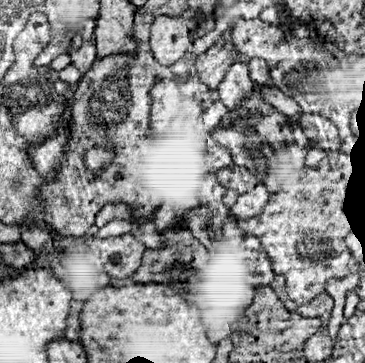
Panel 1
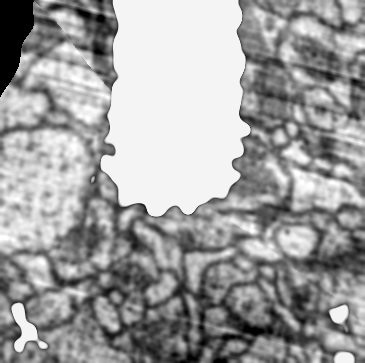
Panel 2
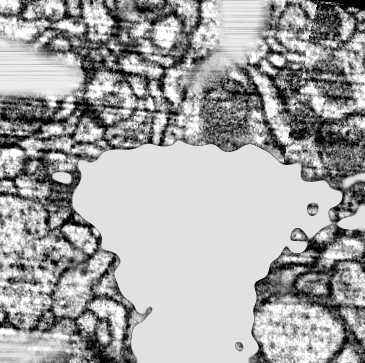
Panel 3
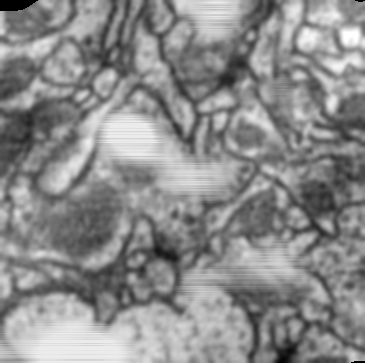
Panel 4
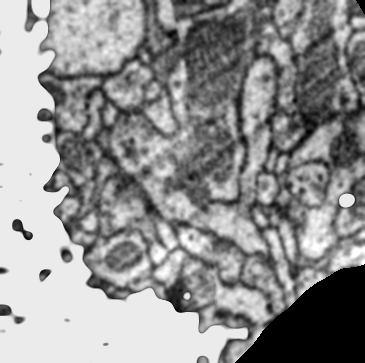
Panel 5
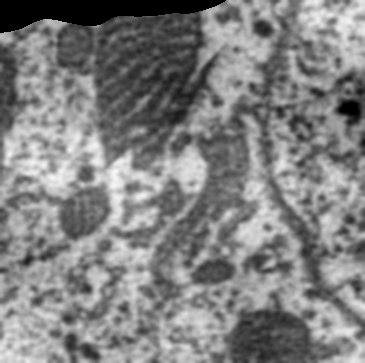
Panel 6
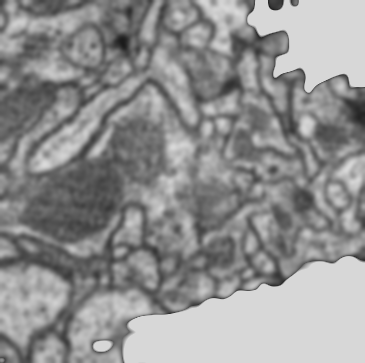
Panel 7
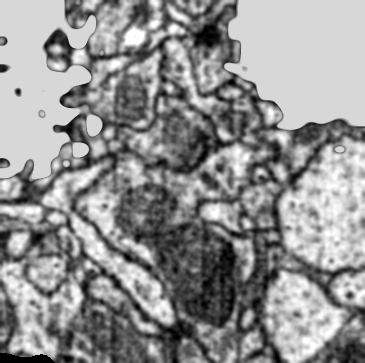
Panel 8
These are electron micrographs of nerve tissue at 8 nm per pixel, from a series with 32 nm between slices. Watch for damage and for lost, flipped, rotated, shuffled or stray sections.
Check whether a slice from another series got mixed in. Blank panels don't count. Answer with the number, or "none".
6

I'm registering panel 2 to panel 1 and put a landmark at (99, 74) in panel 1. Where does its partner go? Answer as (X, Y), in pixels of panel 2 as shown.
(276, 167)

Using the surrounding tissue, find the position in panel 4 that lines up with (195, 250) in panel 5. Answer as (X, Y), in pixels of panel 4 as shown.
(185, 104)

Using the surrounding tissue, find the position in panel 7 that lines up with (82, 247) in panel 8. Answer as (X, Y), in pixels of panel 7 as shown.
(108, 87)

